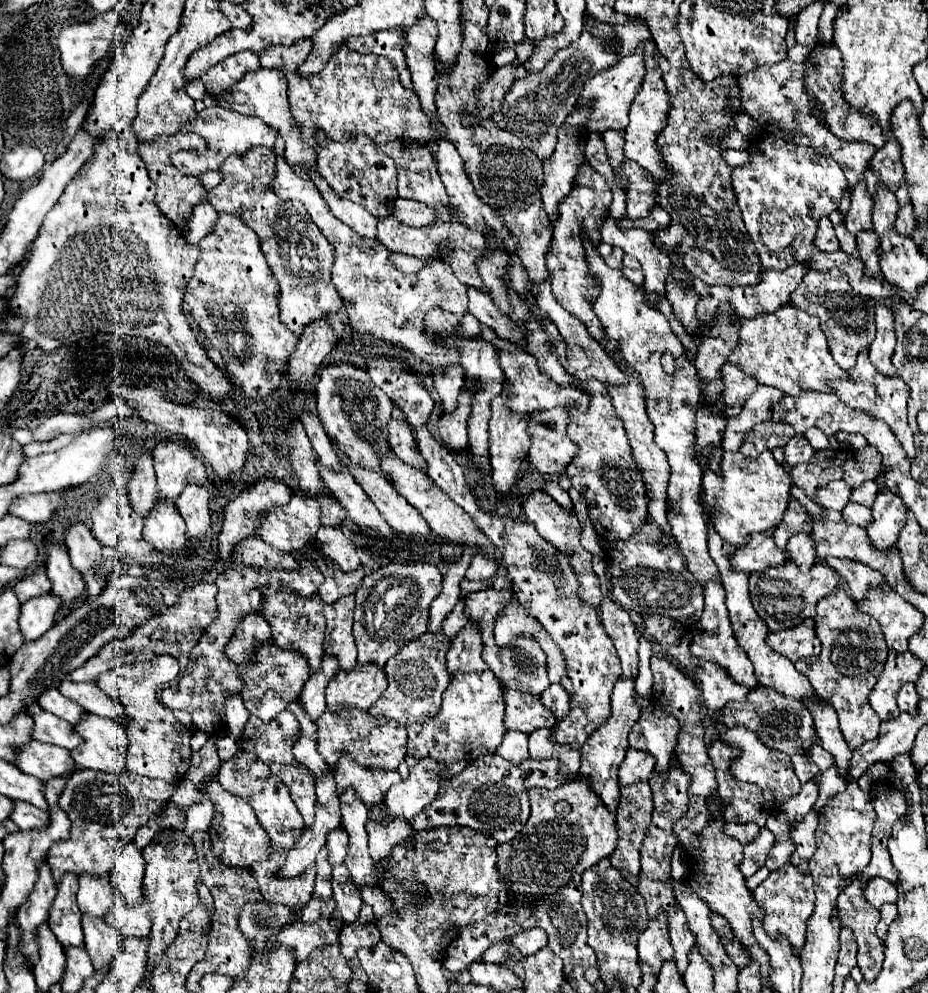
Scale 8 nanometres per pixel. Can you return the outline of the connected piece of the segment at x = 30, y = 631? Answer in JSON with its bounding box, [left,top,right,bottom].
[20,593,58,643]

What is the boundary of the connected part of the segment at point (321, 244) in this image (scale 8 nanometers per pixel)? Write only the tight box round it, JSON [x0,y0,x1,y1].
[208,147,342,337]

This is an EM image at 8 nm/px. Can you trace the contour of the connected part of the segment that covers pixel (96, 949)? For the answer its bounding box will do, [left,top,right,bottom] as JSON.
[82,917,122,969]

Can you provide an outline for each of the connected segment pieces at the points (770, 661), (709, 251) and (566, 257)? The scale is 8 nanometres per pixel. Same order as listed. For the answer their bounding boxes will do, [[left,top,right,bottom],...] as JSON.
[[708,525,820,703],[652,51,760,285],[546,163,612,345]]

